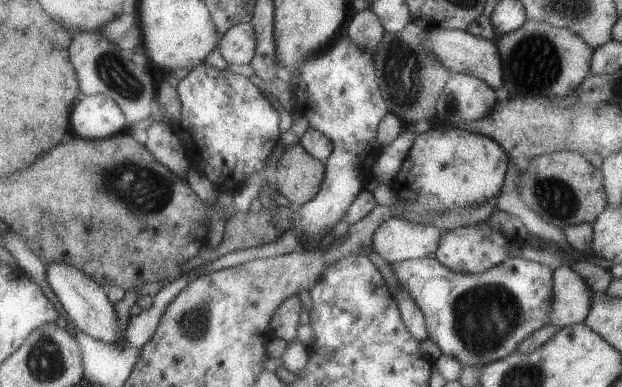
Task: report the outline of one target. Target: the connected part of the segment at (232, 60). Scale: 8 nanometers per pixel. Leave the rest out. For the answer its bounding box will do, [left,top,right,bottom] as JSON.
[220,23,259,65]

